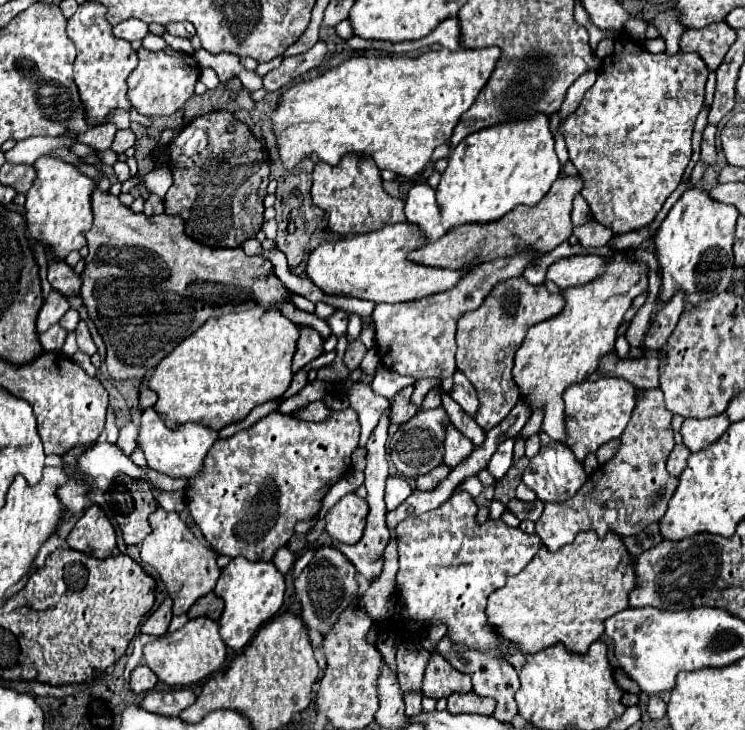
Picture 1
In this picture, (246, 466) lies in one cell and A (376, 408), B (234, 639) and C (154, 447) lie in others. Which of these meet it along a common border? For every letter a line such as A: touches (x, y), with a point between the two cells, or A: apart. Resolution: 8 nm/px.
A: touches (358, 423)
B: touches (251, 559)
C: touches (205, 461)

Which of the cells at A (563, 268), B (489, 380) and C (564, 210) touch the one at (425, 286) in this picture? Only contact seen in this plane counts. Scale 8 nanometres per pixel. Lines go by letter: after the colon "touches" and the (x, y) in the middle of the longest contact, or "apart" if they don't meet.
A: apart
B: apart
C: touches (431, 265)

